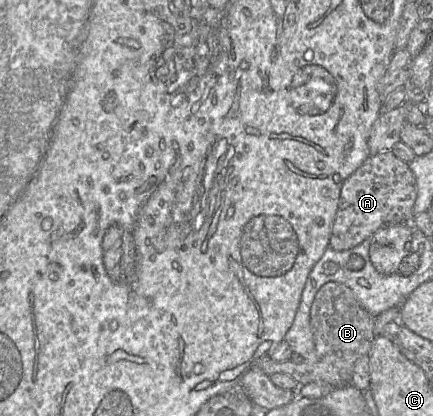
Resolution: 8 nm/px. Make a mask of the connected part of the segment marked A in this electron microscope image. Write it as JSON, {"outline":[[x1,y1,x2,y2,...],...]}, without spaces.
{"outline":[[391,150,371,155,343,184,329,246,336,251,349,250,386,225,411,224,416,197,416,181,408,163,396,157]]}

